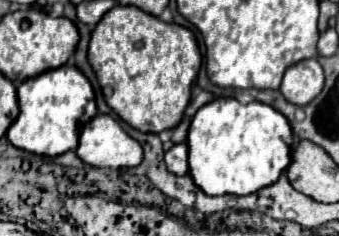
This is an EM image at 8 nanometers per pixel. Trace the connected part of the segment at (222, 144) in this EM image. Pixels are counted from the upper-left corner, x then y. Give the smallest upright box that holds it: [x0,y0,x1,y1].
[187,98,293,196]

